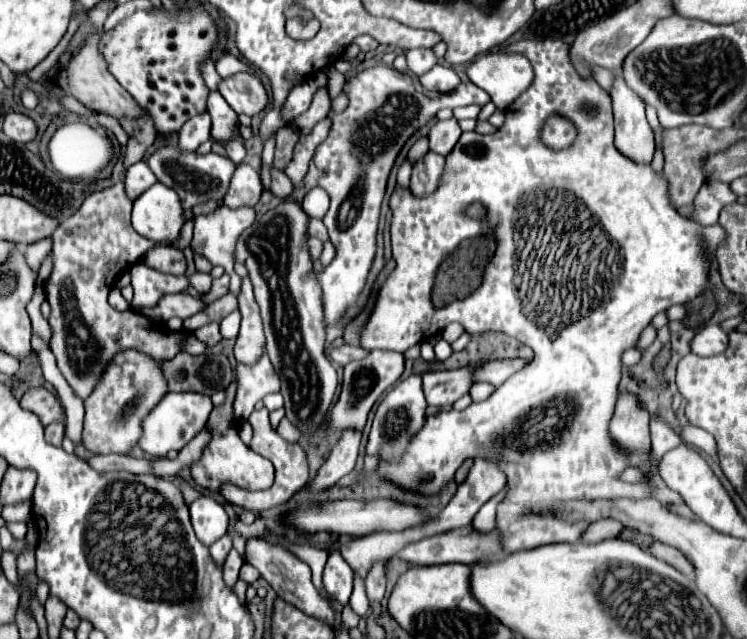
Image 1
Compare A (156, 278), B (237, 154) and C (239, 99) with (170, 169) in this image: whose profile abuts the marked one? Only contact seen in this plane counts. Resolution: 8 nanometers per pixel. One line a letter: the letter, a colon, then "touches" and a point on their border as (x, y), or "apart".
A: apart
B: touches (231, 160)
C: apart

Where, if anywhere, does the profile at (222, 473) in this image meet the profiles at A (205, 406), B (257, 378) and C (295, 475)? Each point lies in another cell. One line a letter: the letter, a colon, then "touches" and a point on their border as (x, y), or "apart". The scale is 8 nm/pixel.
A: touches (208, 417)
B: touches (233, 402)
C: touches (258, 489)

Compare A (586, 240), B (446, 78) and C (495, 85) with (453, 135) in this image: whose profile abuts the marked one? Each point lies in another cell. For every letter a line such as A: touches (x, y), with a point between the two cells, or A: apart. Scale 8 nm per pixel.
A: touches (454, 145)
B: apart
C: apart

